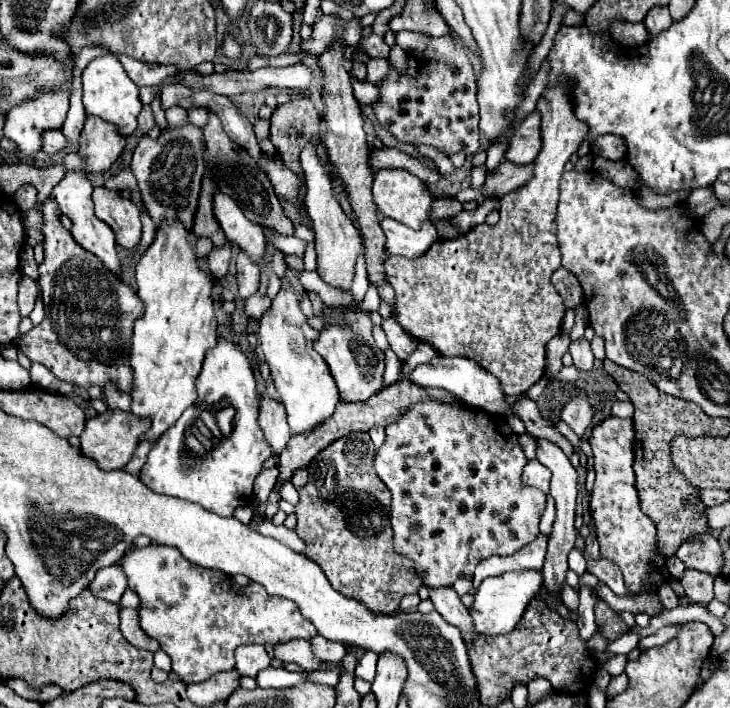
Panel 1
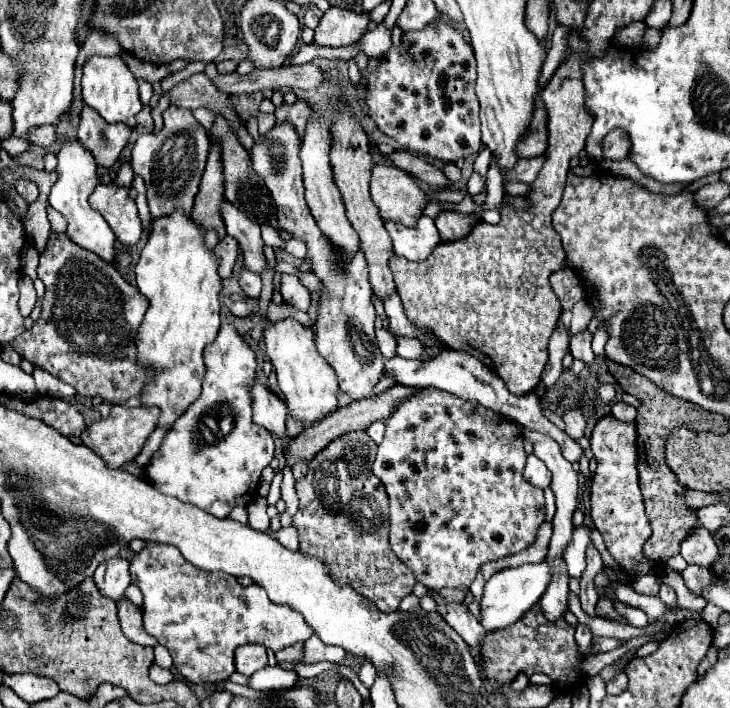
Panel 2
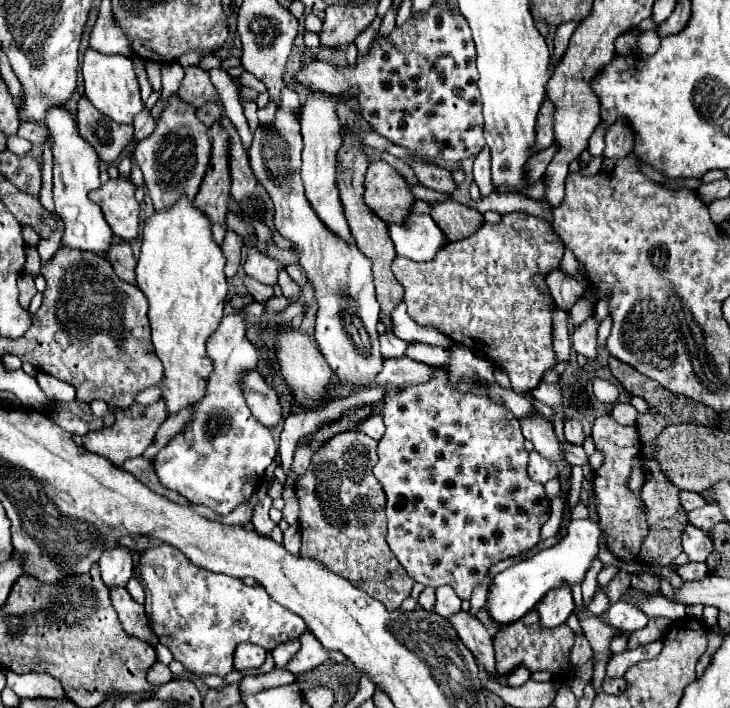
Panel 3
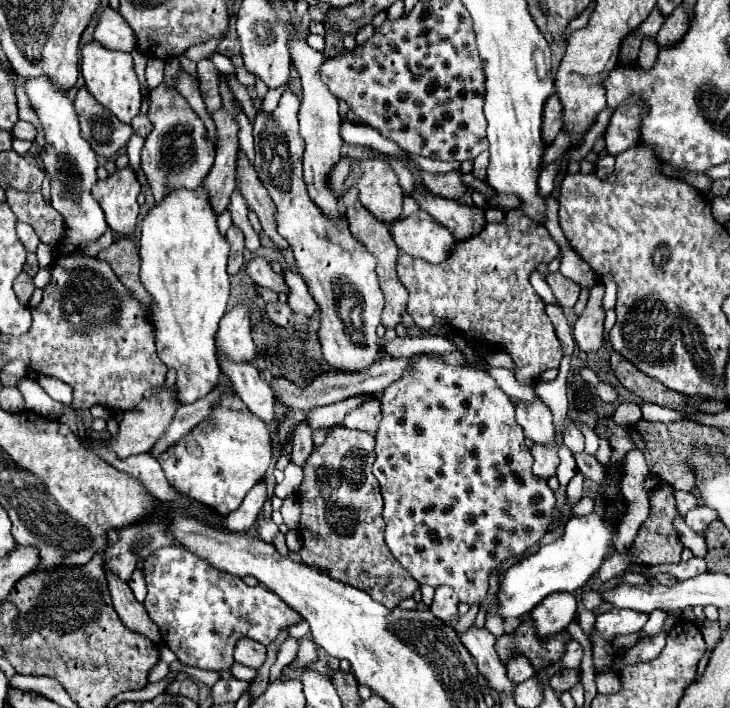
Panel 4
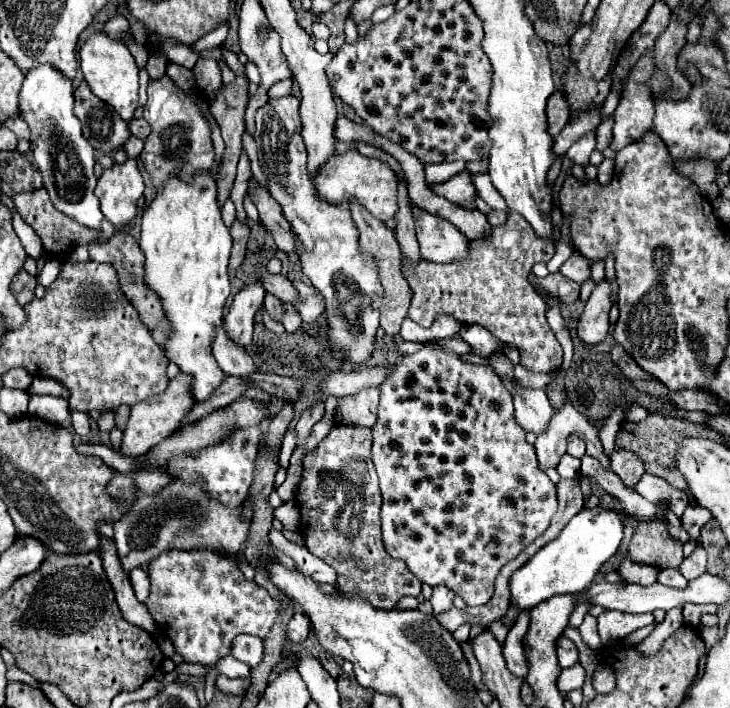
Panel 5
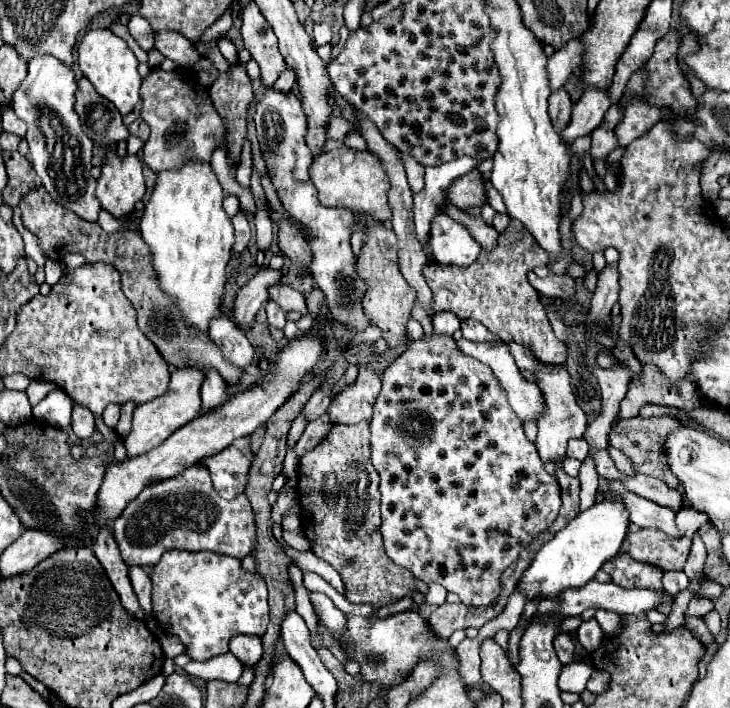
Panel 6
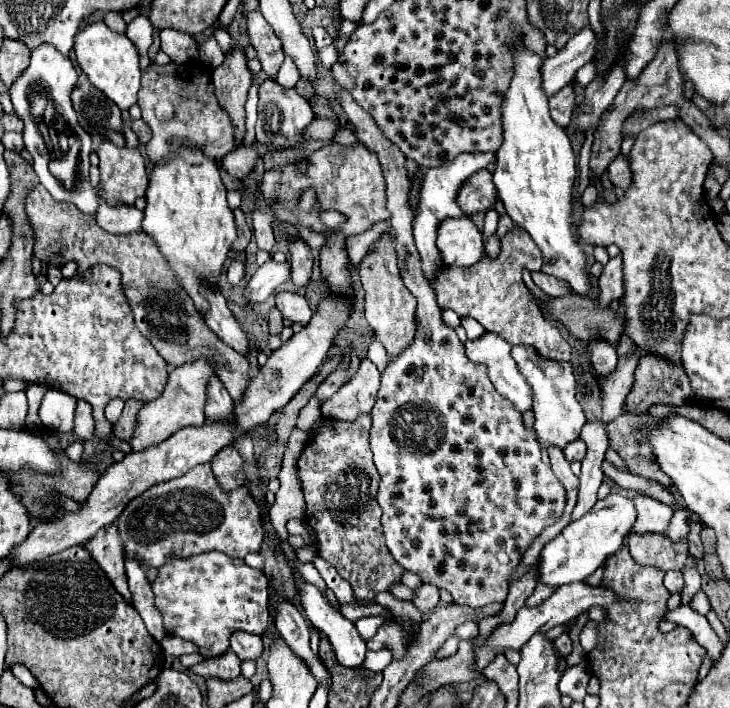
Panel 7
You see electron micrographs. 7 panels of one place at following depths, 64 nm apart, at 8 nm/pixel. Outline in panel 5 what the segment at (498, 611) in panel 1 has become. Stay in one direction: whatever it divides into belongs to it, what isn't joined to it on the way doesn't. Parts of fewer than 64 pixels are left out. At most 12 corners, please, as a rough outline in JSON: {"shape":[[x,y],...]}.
{"shape":[[580,510],[510,576],[532,610],[590,586],[622,540],[614,510]]}

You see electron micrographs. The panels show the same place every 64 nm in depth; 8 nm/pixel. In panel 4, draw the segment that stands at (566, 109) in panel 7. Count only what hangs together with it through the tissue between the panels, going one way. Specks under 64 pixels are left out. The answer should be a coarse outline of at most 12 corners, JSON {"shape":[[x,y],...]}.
{"shape":[[552,94],[542,112],[544,144],[562,130],[560,100]]}

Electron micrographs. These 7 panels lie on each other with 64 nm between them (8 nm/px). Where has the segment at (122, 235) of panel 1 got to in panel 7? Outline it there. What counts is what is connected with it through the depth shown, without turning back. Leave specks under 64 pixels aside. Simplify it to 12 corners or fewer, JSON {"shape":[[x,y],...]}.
{"shape":[[104,140],[100,196],[134,206],[148,188],[138,148]]}

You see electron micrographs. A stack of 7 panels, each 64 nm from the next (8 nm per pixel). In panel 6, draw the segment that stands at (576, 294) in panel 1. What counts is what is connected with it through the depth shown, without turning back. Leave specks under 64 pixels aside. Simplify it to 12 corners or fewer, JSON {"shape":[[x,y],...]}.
{"shape":[[550,274],[528,282],[544,296],[570,302],[576,282],[570,276]]}

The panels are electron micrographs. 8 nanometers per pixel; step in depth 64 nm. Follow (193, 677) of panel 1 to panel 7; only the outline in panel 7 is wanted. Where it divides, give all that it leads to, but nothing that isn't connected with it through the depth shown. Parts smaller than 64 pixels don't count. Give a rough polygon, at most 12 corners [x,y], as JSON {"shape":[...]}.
{"shape":[[220,552],[170,558],[152,582],[166,632],[224,654],[260,636],[268,580]]}

